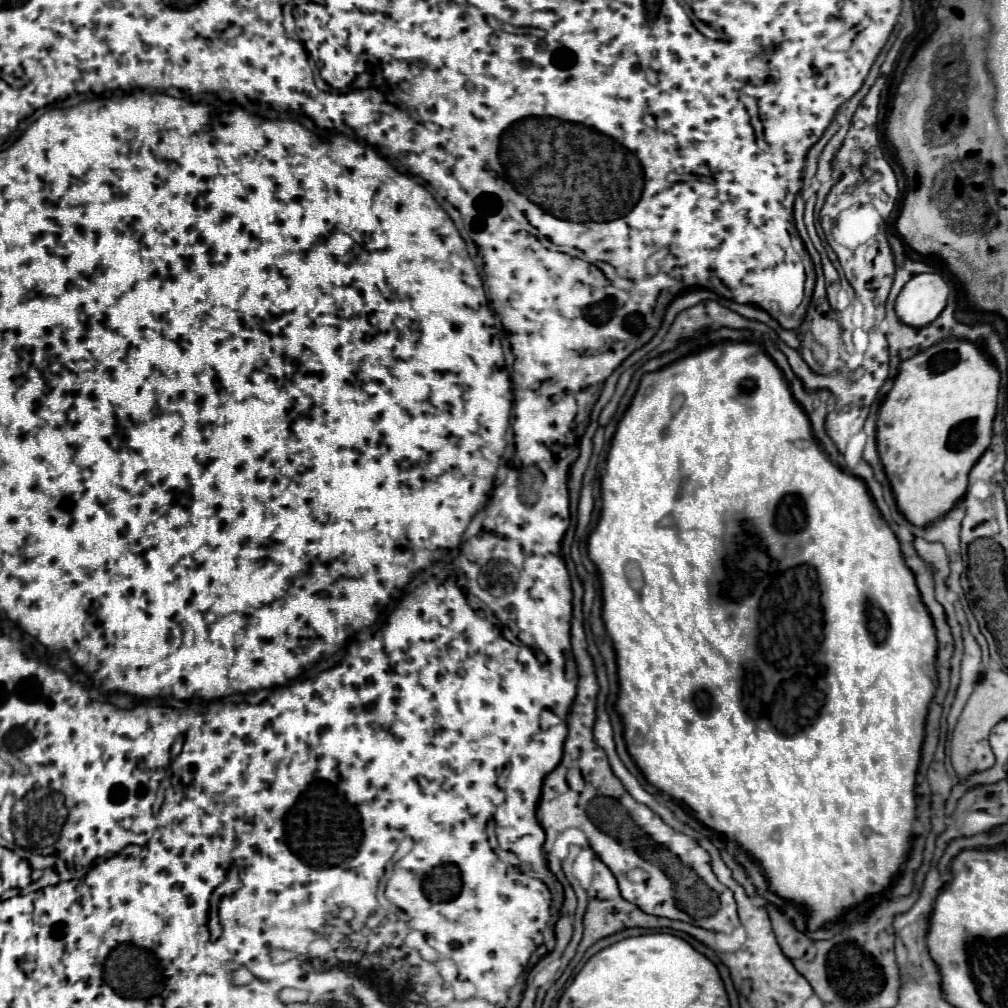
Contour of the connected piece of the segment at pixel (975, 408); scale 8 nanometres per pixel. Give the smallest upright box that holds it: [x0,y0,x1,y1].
[877,338,999,526]

